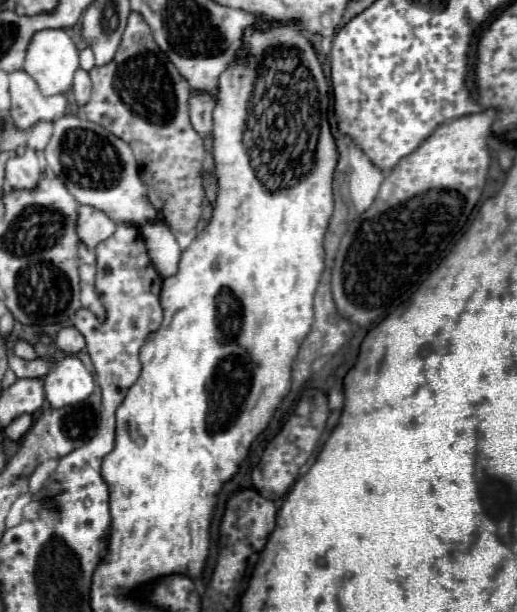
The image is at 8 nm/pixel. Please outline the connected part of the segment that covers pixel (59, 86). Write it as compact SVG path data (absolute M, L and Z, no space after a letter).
M46 29L38 31L28 45L24 71L38 83L42 95L60 95L72 91L74 73L78 71L78 49L72 37L64 29Z

